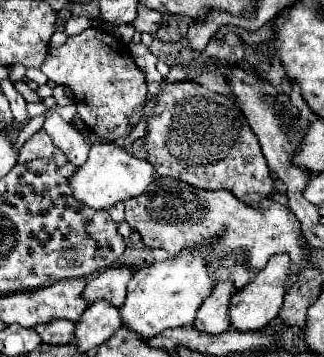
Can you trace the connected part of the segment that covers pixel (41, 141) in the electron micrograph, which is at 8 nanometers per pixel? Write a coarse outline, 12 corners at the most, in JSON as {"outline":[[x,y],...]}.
{"outline":[[40,130],[20,150],[18,162],[50,158],[56,166],[66,156]]}

